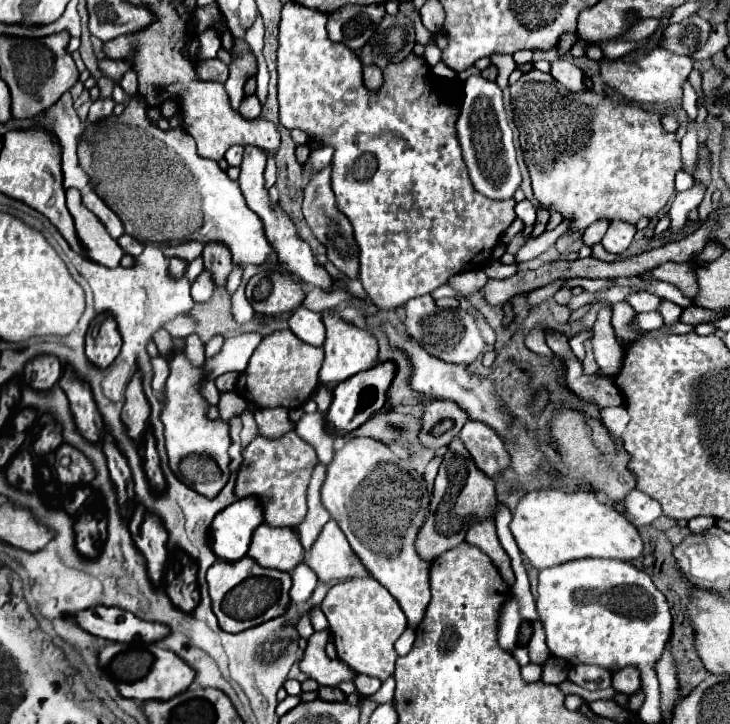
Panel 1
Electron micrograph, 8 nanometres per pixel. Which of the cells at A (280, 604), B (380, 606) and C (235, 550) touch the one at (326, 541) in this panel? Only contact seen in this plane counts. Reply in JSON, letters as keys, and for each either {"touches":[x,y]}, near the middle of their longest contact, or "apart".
{"A":"apart","B":{"touches":[353,577]},"C":"apart"}

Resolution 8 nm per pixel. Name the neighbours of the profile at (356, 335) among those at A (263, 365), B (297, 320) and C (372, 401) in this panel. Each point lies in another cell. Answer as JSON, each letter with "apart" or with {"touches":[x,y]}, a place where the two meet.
{"A":{"touches":[321,365]},"B":{"touches":[325,329]},"C":{"touches":[356,374]}}

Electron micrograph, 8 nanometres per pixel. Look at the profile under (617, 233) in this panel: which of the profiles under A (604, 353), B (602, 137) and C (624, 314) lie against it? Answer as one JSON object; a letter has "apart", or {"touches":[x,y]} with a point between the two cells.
{"A":"apart","B":{"touches":[624,220]},"C":"apart"}

